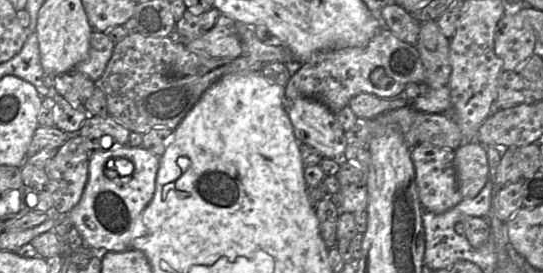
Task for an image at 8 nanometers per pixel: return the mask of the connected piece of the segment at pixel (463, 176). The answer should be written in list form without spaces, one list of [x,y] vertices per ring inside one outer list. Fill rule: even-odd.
[[[477,141],[461,144],[455,150],[455,167],[462,198],[476,197],[489,180],[486,147]]]

